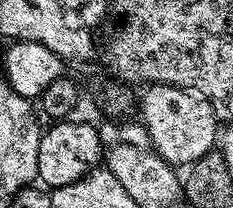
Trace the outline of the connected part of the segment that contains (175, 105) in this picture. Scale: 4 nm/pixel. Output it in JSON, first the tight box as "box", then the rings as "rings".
{"box":[137,83,216,169],"rings":[[[156,83],[148,86],[143,100],[138,100],[137,111],[143,118],[143,127],[151,138],[150,146],[156,155],[159,155],[175,169],[183,169],[195,163],[205,153],[209,153],[216,146],[215,110],[206,99],[196,92],[187,91],[184,87],[171,87],[167,83]]]}

